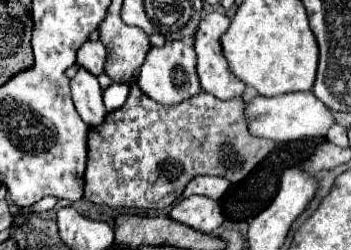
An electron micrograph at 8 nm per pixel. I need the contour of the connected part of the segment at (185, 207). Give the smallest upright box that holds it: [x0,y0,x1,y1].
[169,195,223,233]

